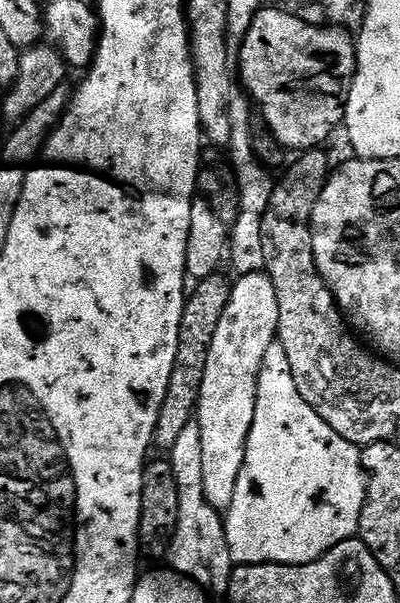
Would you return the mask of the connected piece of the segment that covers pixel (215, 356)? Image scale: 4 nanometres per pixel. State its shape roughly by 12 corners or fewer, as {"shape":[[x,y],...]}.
{"shape":[[238,276],[197,408],[205,497],[233,501],[277,341],[277,289]]}

